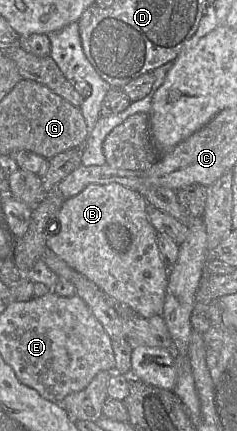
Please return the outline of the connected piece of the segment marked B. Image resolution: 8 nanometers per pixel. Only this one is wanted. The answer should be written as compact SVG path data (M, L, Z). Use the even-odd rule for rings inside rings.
M90 184L79 194L64 201L56 219L58 229L47 238L48 251L85 275L107 297L126 305L143 318L162 315L169 275L158 249L157 231L148 218L148 207L139 192L123 185Z

